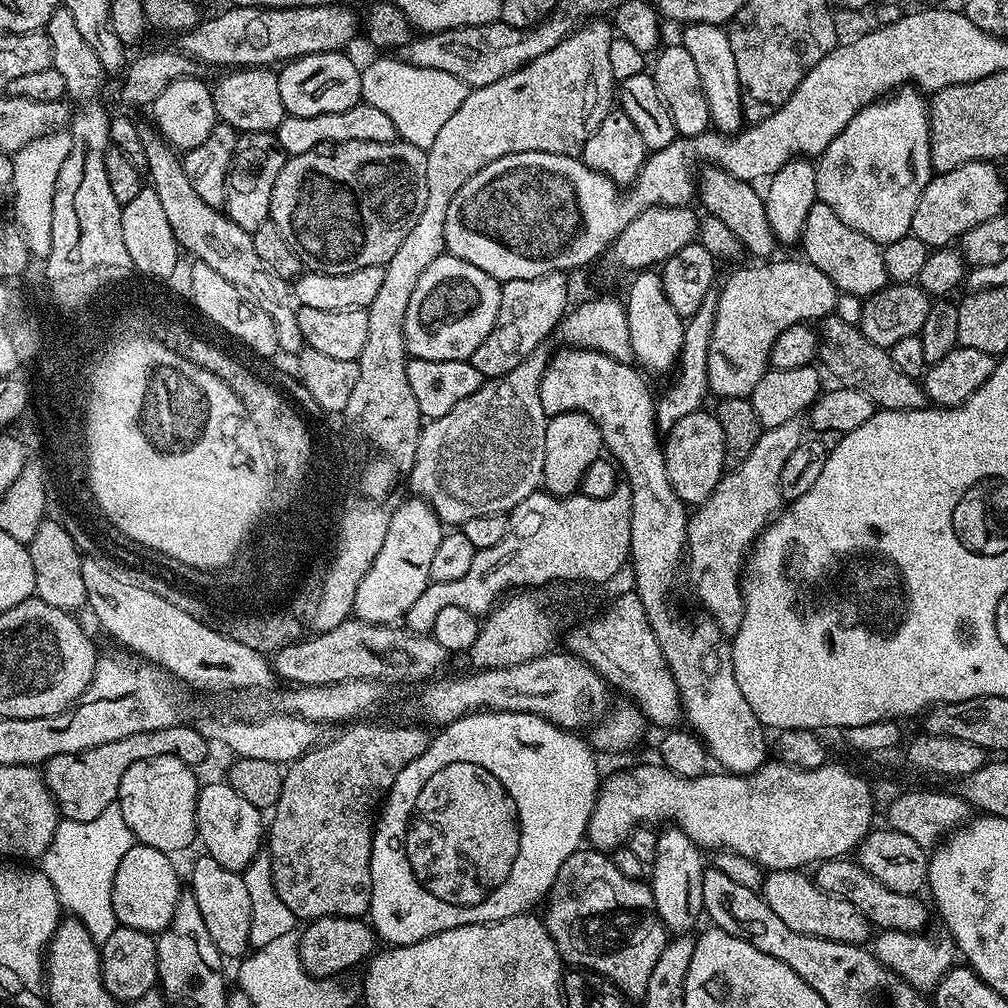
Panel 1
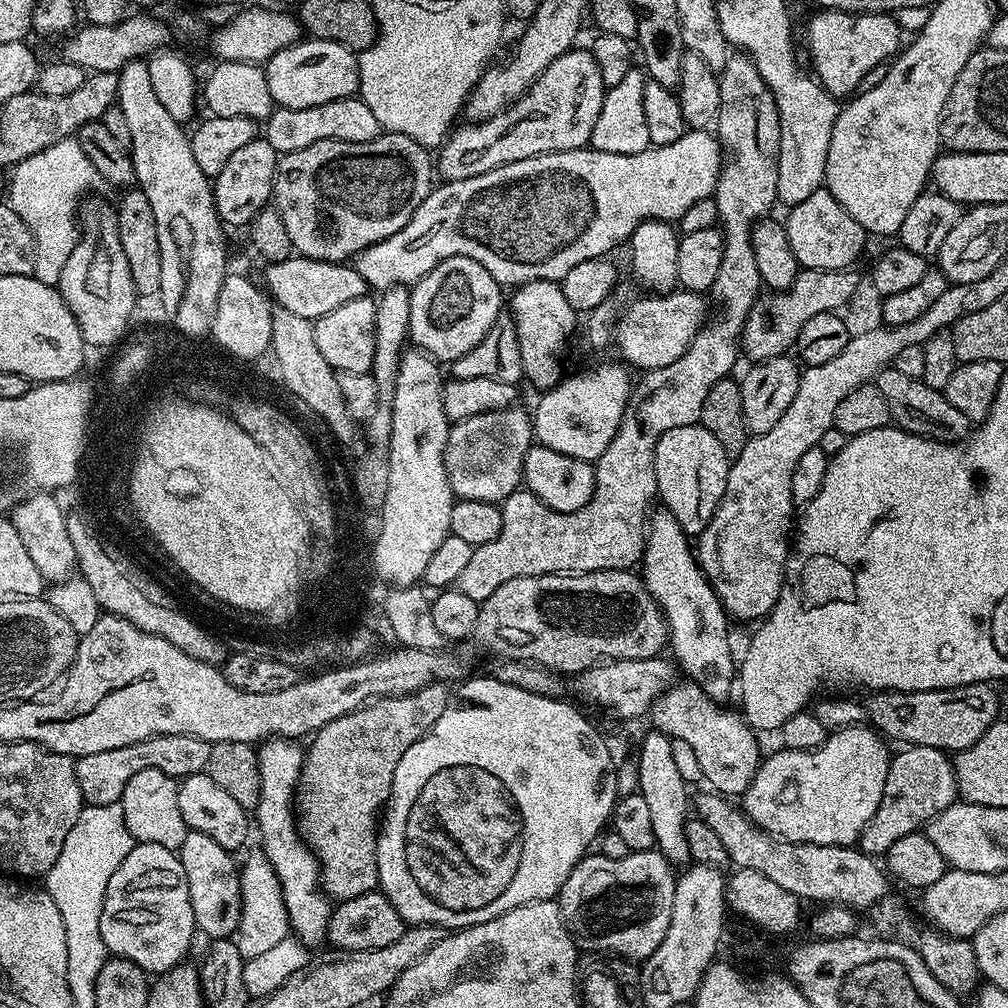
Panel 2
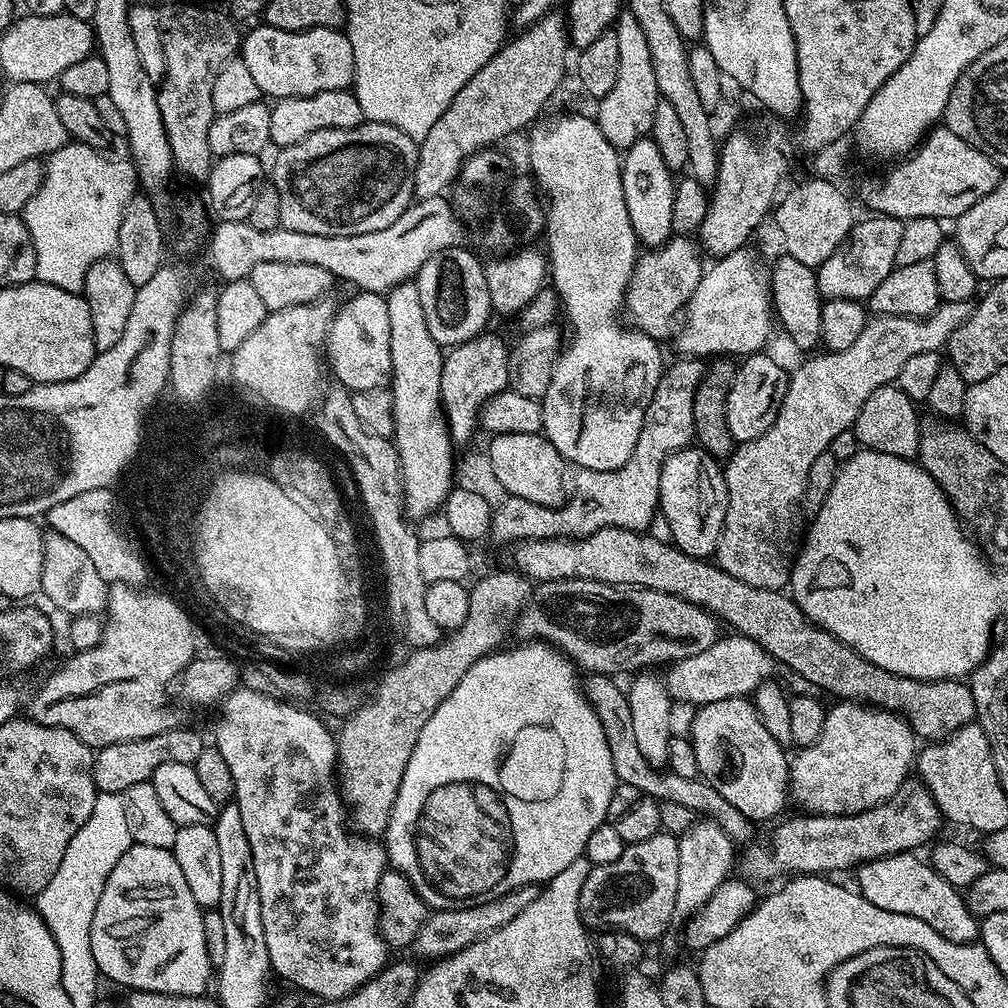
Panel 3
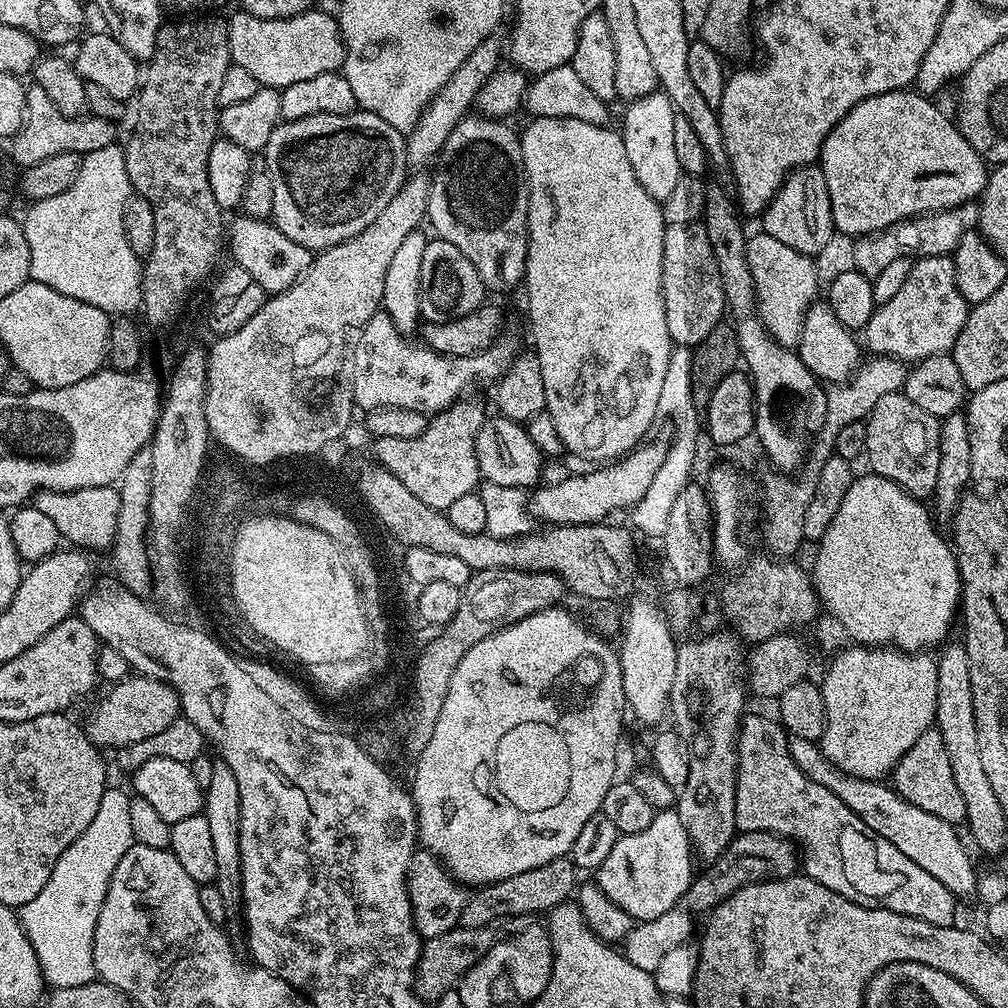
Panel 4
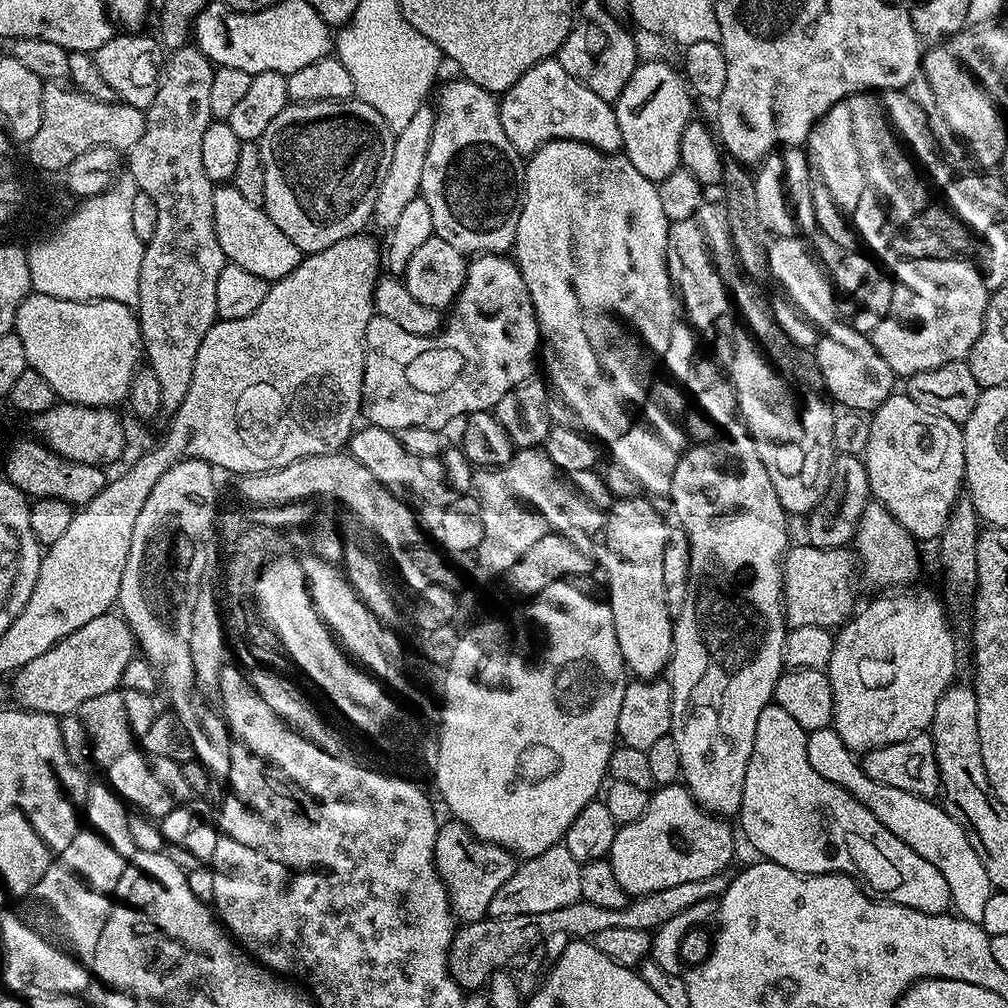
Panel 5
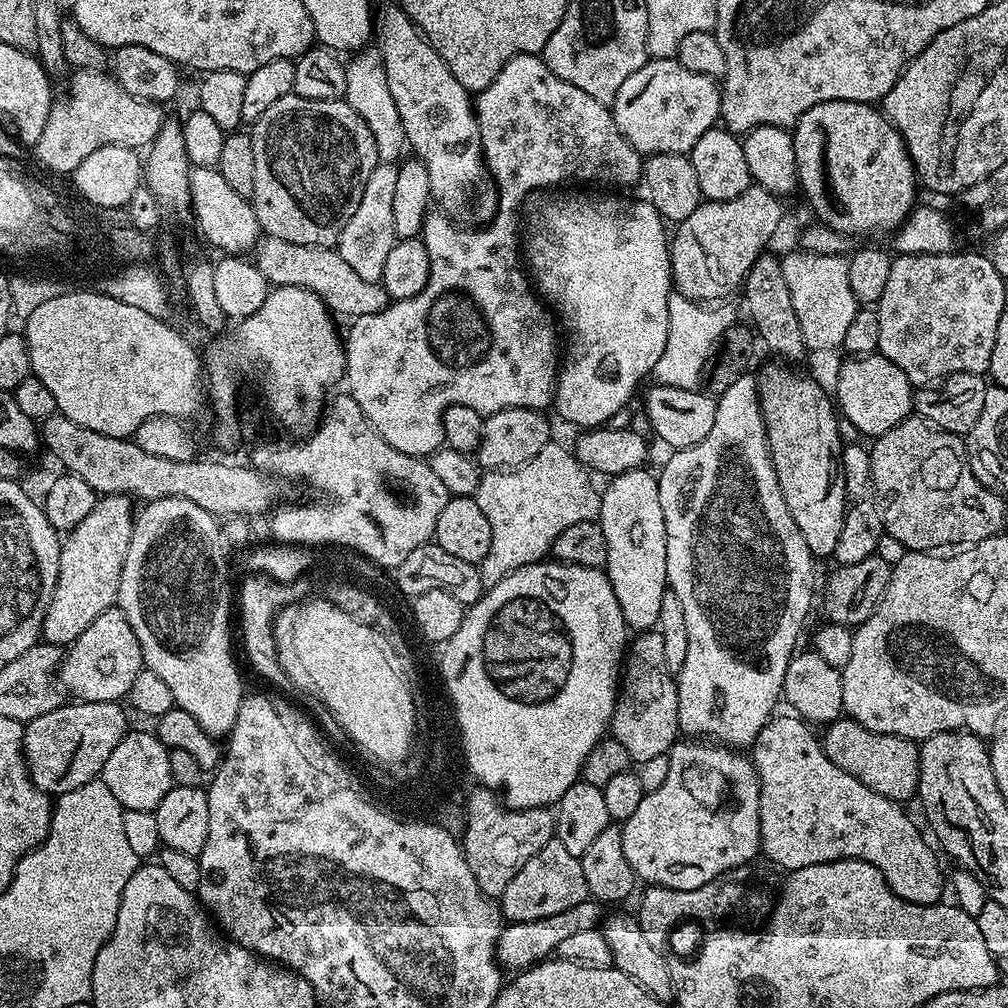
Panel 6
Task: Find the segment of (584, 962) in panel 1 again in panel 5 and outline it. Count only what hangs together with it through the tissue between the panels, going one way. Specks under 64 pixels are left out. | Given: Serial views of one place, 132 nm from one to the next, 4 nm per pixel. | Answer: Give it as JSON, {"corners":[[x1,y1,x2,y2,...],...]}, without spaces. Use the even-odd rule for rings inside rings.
{"corners":[[683,783,657,787,648,797,646,814,638,822,617,827,610,853,614,878,618,878,629,897,635,898,666,890,666,886,721,875,736,848,728,824,731,823,727,819,705,812]]}

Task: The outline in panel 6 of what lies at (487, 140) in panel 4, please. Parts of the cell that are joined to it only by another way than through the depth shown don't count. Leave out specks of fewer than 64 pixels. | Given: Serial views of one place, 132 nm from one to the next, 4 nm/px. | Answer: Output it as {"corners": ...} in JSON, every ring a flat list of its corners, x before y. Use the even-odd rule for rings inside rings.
{"corners":[[388,2,374,12,374,40,378,45,380,60,384,63,384,73,390,94,398,106,398,118,402,122,405,141,414,151,415,159,420,160,430,173,432,199,447,215,464,226,484,226,496,219,498,193,484,163,484,148,480,144,480,127,476,121,473,97,450,74,450,66,425,40,420,29,395,2]]}

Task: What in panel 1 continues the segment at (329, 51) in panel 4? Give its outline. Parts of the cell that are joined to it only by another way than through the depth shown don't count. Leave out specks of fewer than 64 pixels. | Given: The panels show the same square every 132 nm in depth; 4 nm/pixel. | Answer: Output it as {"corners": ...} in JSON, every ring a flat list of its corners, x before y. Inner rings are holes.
{"corners":[[343,51,310,54,289,60,279,69,278,90,282,94,285,113,298,118,314,118,314,114,338,114,361,103,361,65,356,65]]}

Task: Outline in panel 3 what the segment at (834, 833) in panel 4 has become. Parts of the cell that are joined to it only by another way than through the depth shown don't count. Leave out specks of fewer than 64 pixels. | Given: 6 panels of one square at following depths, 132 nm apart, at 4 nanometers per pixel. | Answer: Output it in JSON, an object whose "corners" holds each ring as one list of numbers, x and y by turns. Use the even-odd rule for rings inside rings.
{"corners":[[743,696,722,698,722,702,699,705,695,712,690,739,694,746,694,754,698,758,698,770,702,779,714,786,714,790,718,790,718,794,722,794,722,798,726,798,726,802,734,806,734,810,742,810,748,820,775,821,781,815,779,812,783,810,784,803,789,803,790,800,790,760,787,755,784,757,785,745,779,744,774,734,766,730,755,703],[899,852,893,856,883,856,861,863,854,872,857,882,860,883,860,895,874,902,874,906,882,906,882,910,894,910,898,914,922,918,922,922,938,930,938,934,942,934,942,938,950,942,973,943,980,934,980,920,968,909,961,889,946,882,946,878,934,871,927,859,919,860,916,856,919,855]]}

